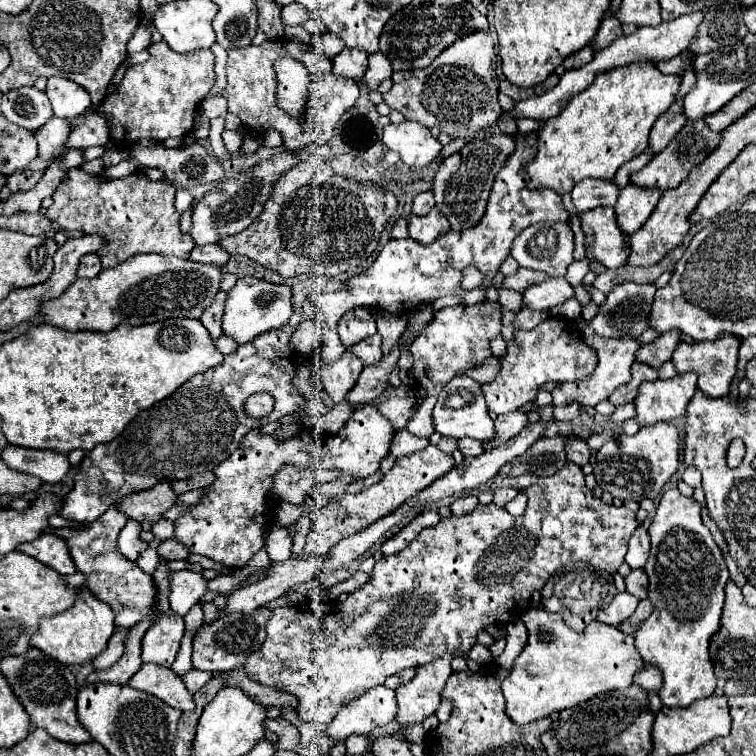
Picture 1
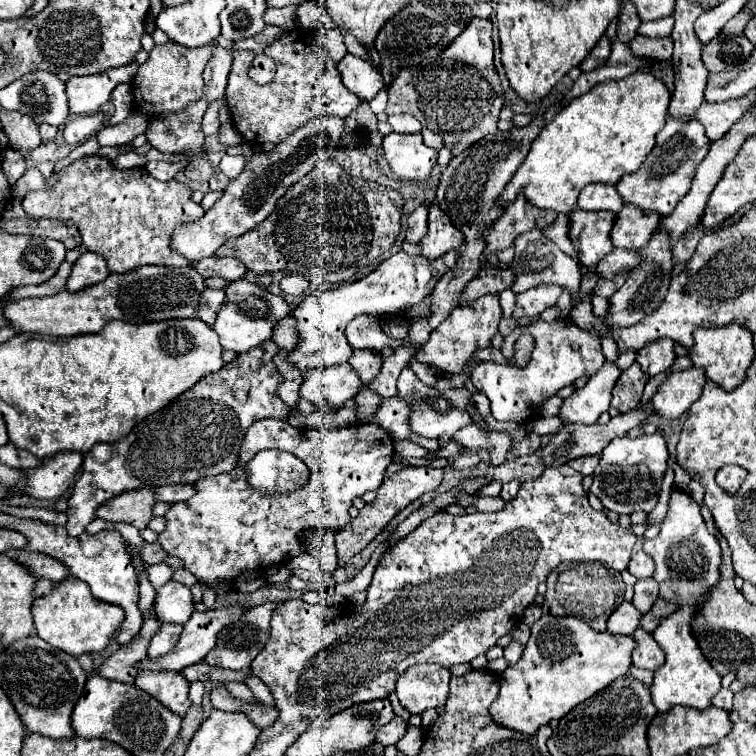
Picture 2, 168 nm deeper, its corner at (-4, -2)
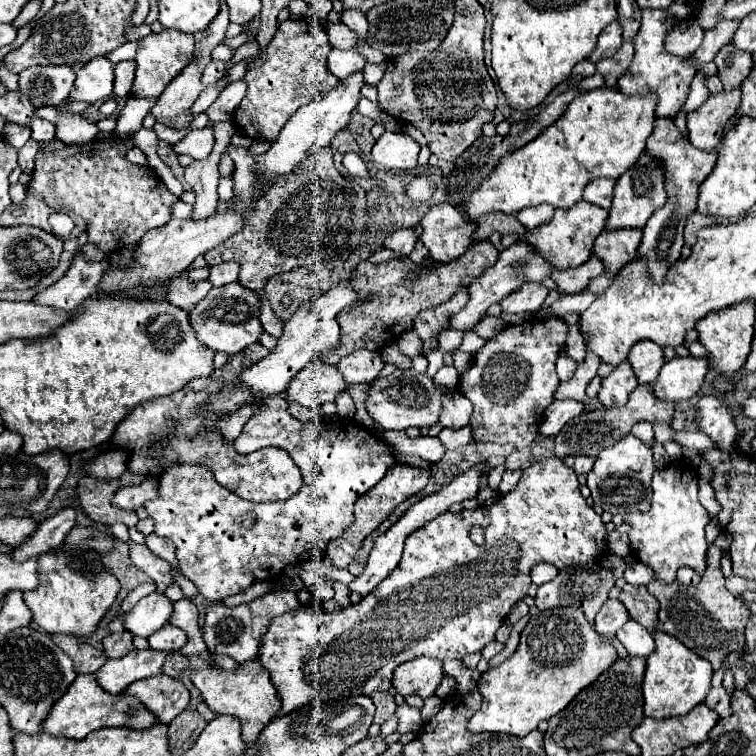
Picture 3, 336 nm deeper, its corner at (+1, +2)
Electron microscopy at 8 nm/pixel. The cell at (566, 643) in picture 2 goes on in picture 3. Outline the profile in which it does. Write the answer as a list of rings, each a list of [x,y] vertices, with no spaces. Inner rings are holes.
[[[580,608],[544,610],[528,620],[514,656],[482,674],[478,682],[482,706],[470,718],[468,728],[470,732],[526,736],[542,720],[550,720],[564,710],[580,690],[590,686],[616,660],[616,648],[594,630]]]

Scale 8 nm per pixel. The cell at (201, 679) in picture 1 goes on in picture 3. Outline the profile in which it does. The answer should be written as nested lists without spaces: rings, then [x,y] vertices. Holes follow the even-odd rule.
[[[258,660],[246,662],[238,666],[238,670],[192,670],[190,678],[194,686],[202,692],[202,698],[210,710],[216,714],[234,714],[242,722],[242,738],[246,744],[254,742],[260,734],[260,730],[272,720],[272,716],[280,708],[280,700],[274,692],[274,686],[270,684],[270,678],[266,676],[266,670],[258,664]]]

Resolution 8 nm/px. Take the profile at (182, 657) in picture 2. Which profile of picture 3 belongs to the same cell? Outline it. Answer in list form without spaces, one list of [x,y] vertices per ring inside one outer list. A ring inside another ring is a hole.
[[[152,648],[148,650],[132,650],[122,658],[106,660],[106,664],[94,674],[98,684],[112,694],[122,692],[128,684],[150,678],[162,672],[162,666],[166,658],[174,652],[156,652]]]

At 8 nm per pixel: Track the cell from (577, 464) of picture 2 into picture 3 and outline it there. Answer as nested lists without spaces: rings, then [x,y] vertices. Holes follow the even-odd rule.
[[[568,456],[564,458],[564,462],[576,472],[576,474],[588,474],[592,464],[594,464],[594,458],[590,456]]]

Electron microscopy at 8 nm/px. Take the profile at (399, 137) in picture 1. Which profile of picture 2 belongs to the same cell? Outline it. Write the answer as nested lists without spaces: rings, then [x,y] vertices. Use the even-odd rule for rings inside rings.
[[[391,132],[383,138],[383,152],[393,174],[405,180],[427,180],[437,160],[437,150],[423,144],[421,134]]]

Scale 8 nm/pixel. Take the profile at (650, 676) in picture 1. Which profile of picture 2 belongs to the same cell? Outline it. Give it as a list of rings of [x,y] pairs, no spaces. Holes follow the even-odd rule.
[[[637,628],[631,636],[637,642],[635,652],[633,652],[633,664],[637,668],[657,670],[665,662],[665,654],[659,648],[659,644],[653,640],[653,636],[649,632],[645,632],[643,628]]]

